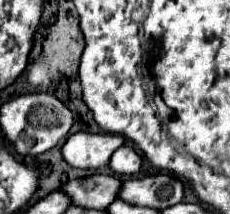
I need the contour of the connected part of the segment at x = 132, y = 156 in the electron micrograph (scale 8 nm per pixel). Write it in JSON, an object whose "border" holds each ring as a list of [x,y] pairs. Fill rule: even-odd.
{"border":[[[120,146],[112,158],[110,158],[110,168],[118,174],[118,176],[130,176],[130,174],[136,174],[142,166],[142,158],[140,154],[130,148],[130,146]]]}

